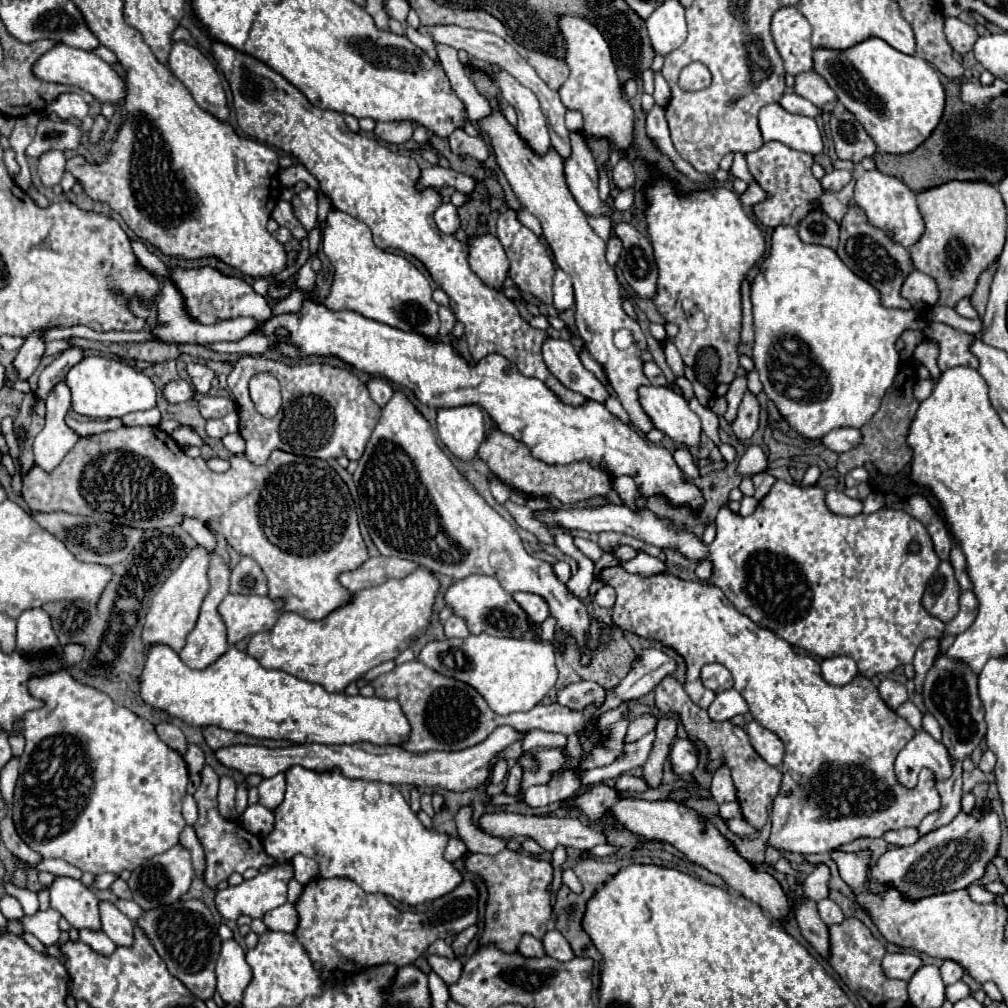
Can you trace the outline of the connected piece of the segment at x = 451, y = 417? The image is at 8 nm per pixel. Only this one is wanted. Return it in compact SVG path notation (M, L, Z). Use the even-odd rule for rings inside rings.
M476 404L440 408L436 430L444 446L460 460L476 458L476 448L484 440L484 414Z

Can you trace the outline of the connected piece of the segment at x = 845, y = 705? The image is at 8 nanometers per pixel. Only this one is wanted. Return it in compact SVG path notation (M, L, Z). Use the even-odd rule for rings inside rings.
M608 568L600 574L600 580L610 584L618 594L612 608L614 626L634 632L642 638L660 640L686 660L688 672L684 688L692 702L696 702L700 708L710 706L714 692L702 684L700 668L712 662L722 664L730 670L734 688L748 702L750 714L784 742L786 754L782 762L782 794L778 794L772 806L772 832L766 846L796 854L820 854L832 848L840 848L842 844L848 844L856 838L878 838L884 836L886 830L918 826L926 814L940 808L940 796L934 786L936 778L928 768L921 770L914 788L904 788L896 780L894 760L914 737L915 730L892 708L888 708L884 700L880 700L876 686L868 678L856 676L846 686L828 684L820 674L818 660L796 654L786 640L778 638L766 628L760 628L748 616L740 614L716 586L686 582L670 574L656 574L646 578L628 574L624 568Z

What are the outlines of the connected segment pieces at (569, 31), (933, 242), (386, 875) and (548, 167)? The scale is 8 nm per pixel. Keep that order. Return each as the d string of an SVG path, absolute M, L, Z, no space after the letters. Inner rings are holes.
M562 16L560 30L566 40L566 64L570 68L568 80L560 86L558 94L568 110L578 110L584 116L584 132L596 138L608 138L618 148L628 148L632 144L634 112L620 90L616 76L616 66L612 62L612 52L604 36L594 24L578 16Z
M952 180L952 184L942 184L940 188L932 188L928 192L916 194L920 214L926 222L924 236L910 248L912 266L918 272L928 274L938 284L938 306L950 306L954 308L962 298L970 298L978 276L1002 254L1004 240L1006 240L1006 208L1002 202L1002 196L996 186L992 184L968 184Z
M294 766L286 772L286 796L274 810L274 818L274 830L264 838L264 850L278 862L288 862L296 854L314 858L320 866L322 878L350 878L364 892L380 892L406 906L418 906L442 898L462 884L460 870L444 860L444 847L451 835L426 828L410 810L402 794L390 784L348 780L336 770L318 774Z
M492 116L492 120L484 120L484 124L478 124L480 130L490 138L492 146L494 146L494 154L496 154L496 162L500 164L502 172L506 174L516 198L520 200L522 208L526 208L530 214L534 214L540 224L542 224L542 234L546 238L546 242L552 248L554 260L556 264L572 276L574 282L574 294L576 294L576 332L578 336L584 340L584 346L588 348L588 352L592 354L592 358L604 368L606 380L614 392L614 396L622 402L624 410L630 414L630 420L634 424L636 430L648 434L654 424L648 418L648 414L642 410L640 400L638 400L638 388L640 386L648 386L648 378L642 372L642 352L646 350L646 338L644 332L640 330L638 322L634 318L630 318L624 308L622 308L622 296L620 296L620 284L616 280L614 268L606 262L606 242L590 228L586 214L582 212L582 208L576 204L574 196L568 190L568 184L564 180L564 164L562 158L558 156L558 152L554 148L550 148L550 152L546 156L536 156L528 144L524 144L524 140L520 140L520 136L516 136L516 128L508 124L508 120L502 116Z

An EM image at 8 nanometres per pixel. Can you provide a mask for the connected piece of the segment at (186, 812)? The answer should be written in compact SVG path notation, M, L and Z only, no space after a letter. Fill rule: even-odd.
M190 794L184 796L184 802L182 802L182 816L184 816L184 820L186 820L188 826L192 826L192 824L196 822L196 818L198 818L196 800L194 800Z

